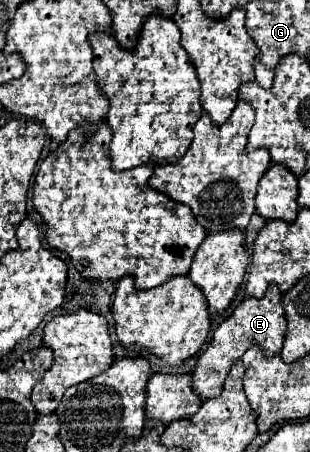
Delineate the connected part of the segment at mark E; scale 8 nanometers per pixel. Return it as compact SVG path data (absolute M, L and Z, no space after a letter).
M271 284L267 288L267 292L261 300L257 300L257 298L243 300L233 310L233 314L221 322L221 326L213 334L211 344L197 360L197 366L193 370L193 390L197 392L197 396L203 400L217 398L223 390L223 382L225 382L233 362L237 362L245 354L247 348L259 346L265 356L277 356L281 352L283 340L285 340L285 328L287 328L287 324L285 324L285 312L281 306L281 292L275 284Z

